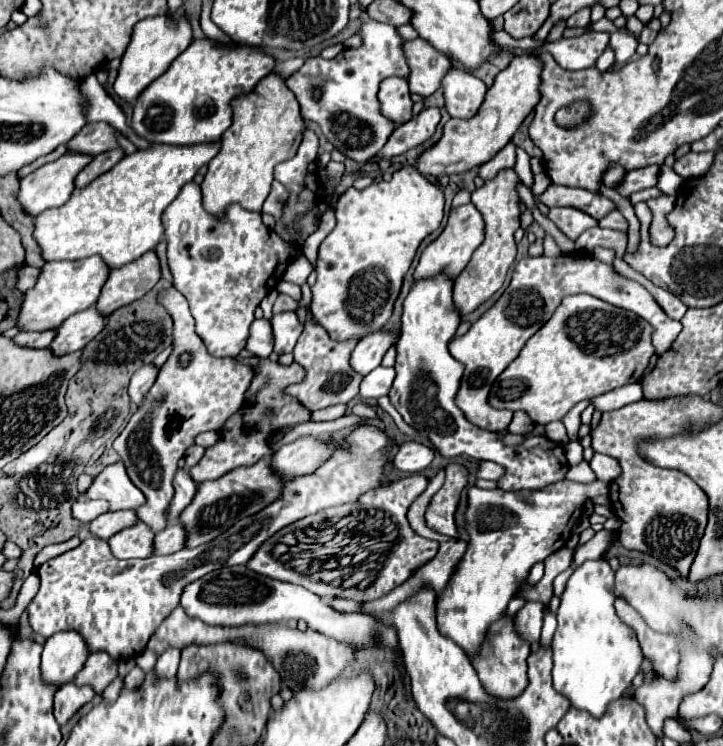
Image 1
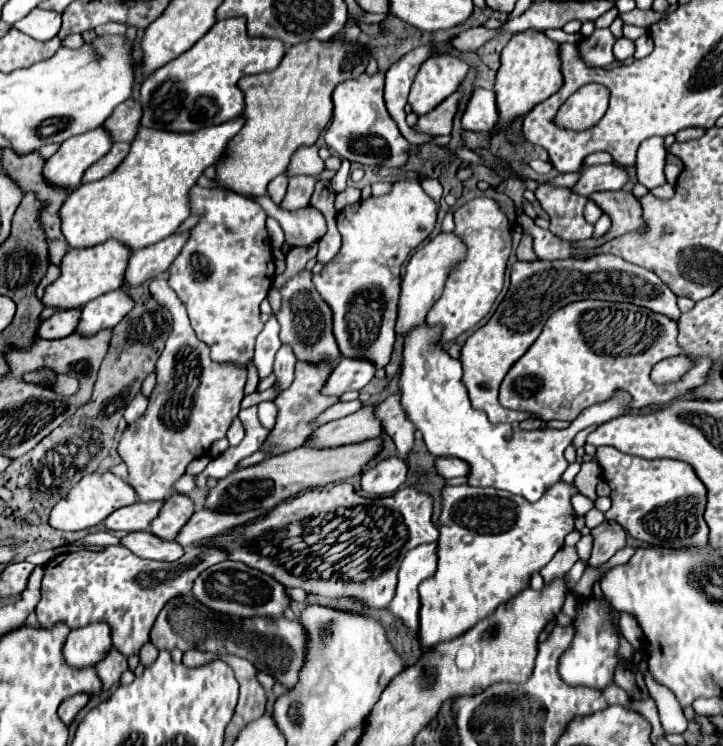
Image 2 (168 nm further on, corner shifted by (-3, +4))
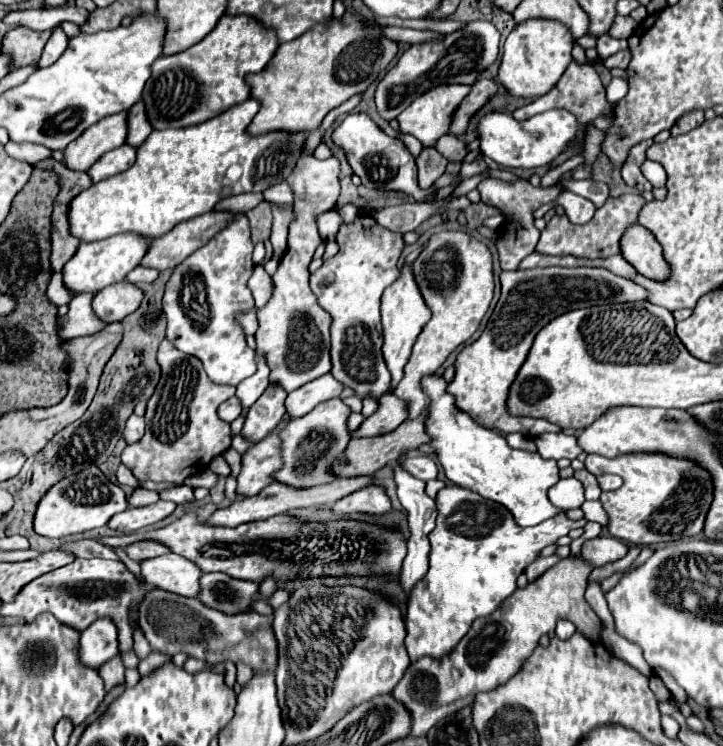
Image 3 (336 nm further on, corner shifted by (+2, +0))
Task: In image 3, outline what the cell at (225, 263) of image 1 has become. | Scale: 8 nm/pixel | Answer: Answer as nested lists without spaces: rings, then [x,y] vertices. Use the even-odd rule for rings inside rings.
[[[238,213],[236,219],[220,231],[210,243],[206,243],[200,251],[194,251],[184,263],[180,263],[170,281],[166,283],[166,293],[164,293],[164,313],[168,317],[168,329],[166,329],[166,339],[182,353],[194,355],[202,361],[208,377],[214,383],[220,385],[238,385],[246,377],[256,373],[256,359],[254,351],[246,345],[244,335],[236,331],[236,323],[232,323],[232,315],[236,311],[244,311],[244,307],[254,307],[252,303],[252,293],[248,291],[248,275],[252,275],[252,251],[254,245],[250,241],[250,227],[248,219],[244,213]]]

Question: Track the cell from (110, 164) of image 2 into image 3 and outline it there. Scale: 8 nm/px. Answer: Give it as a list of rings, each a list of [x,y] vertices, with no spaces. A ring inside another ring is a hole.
[[[122,145],[118,149],[112,149],[108,151],[106,155],[102,155],[90,169],[88,169],[88,175],[92,177],[92,181],[102,181],[106,177],[112,177],[116,173],[122,173],[126,169],[130,169],[134,165],[134,159],[136,159],[136,147],[132,145]]]

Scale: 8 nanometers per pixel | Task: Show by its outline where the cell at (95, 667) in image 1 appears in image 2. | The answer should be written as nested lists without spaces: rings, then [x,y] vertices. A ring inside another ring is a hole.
[[[111,649],[103,661],[95,665],[97,677],[103,683],[103,691],[111,689],[115,683],[119,683],[119,677],[123,671],[127,671],[127,657],[121,655],[117,649]]]

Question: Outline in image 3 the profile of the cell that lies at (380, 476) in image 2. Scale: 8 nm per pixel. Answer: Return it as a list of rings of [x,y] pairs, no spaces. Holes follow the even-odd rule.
[[[372,485],[372,487],[366,487],[364,491],[356,491],[344,499],[336,501],[332,511],[336,515],[344,515],[344,517],[348,517],[352,513],[366,513],[366,515],[380,517],[380,515],[390,513],[392,505],[390,505],[390,499],[384,493],[384,489],[380,485]]]

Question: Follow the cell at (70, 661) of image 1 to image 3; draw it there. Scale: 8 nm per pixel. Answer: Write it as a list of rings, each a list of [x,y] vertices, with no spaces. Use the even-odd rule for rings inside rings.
[[[110,617],[98,619],[80,637],[80,659],[90,667],[100,667],[108,659],[116,657],[118,651],[118,627]]]

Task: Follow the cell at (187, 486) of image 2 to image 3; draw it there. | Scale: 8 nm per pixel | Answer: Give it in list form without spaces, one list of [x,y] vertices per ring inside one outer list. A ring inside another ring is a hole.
[[[134,489],[134,493],[128,497],[128,507],[140,507],[154,503],[158,499],[156,491],[146,491],[146,489]]]

